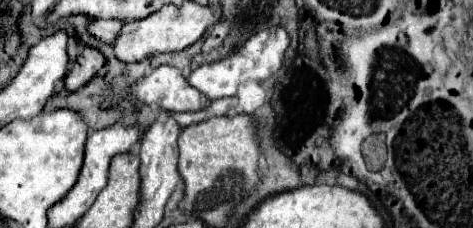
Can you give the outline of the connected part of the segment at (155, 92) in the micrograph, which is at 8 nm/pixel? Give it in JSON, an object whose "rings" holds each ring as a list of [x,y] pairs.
{"rings":[[[159,66],[149,76],[141,78],[131,90],[137,100],[145,104],[157,104],[161,110],[169,112],[199,112],[205,110],[211,100],[203,98],[187,78],[175,66]]]}

